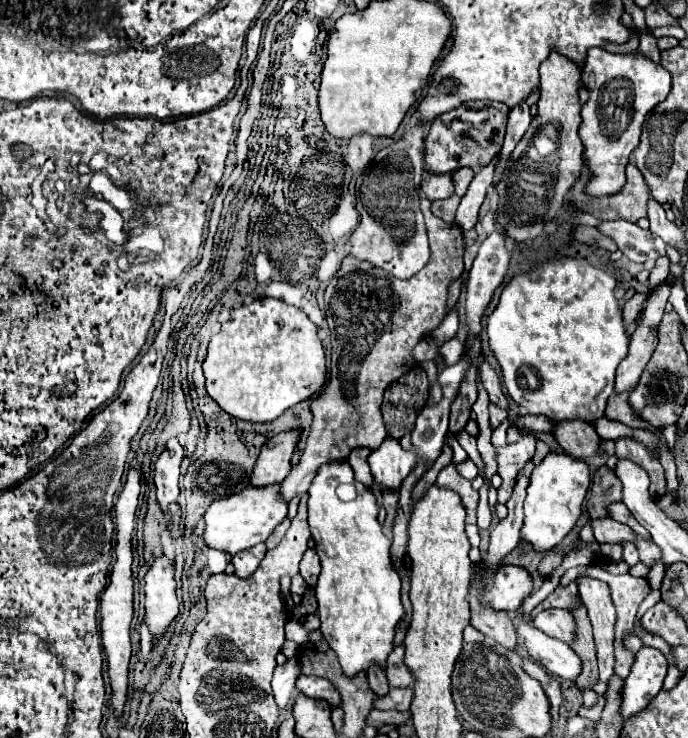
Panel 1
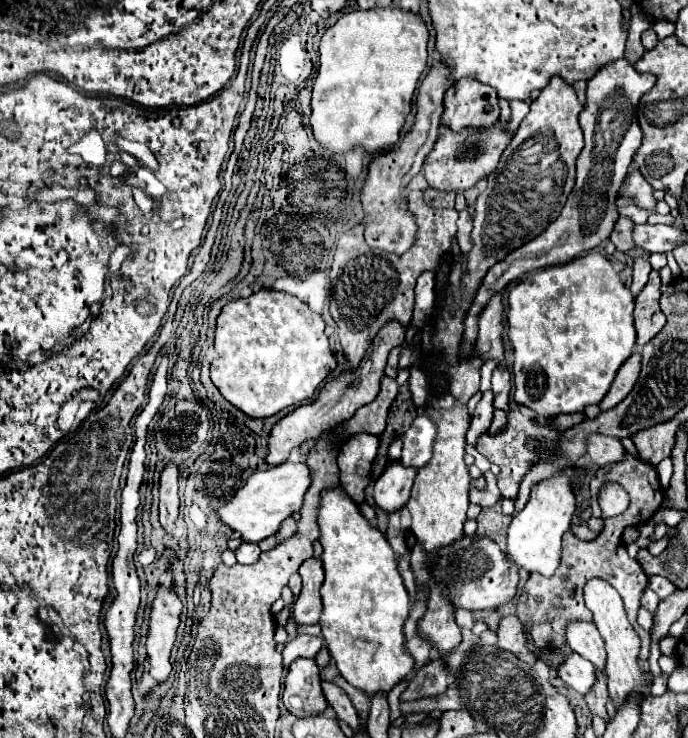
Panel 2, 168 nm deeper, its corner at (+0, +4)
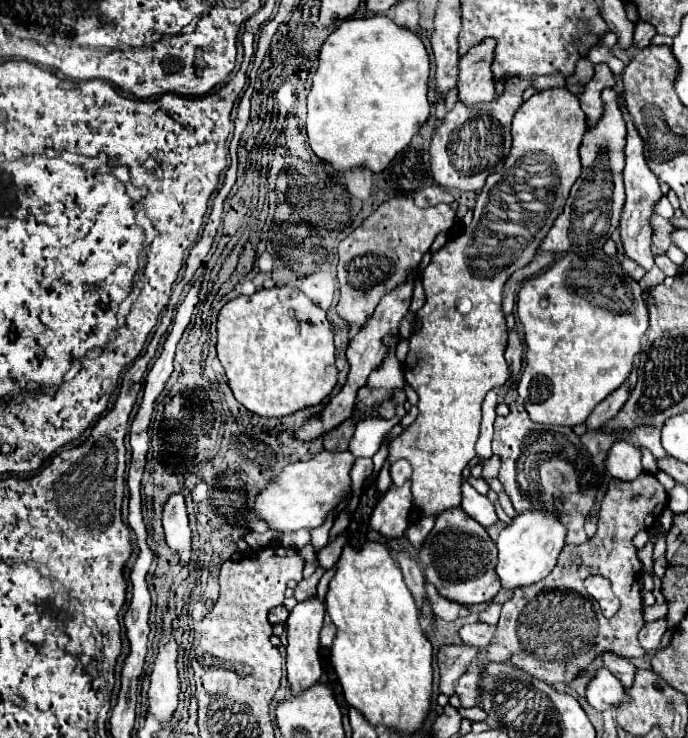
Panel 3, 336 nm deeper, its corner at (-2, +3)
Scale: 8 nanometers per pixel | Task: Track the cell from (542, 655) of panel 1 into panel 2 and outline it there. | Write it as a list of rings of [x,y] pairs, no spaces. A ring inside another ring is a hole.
[[[570,653],[564,657],[564,661],[558,665],[558,675],[564,683],[568,683],[578,693],[588,693],[588,689],[594,683],[594,667],[584,657]]]

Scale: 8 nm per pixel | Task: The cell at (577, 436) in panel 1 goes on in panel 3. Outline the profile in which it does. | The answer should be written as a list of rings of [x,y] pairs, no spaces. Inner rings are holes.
[[[620,442],[620,444],[614,444],[608,458],[606,458],[606,466],[608,466],[608,472],[618,478],[618,480],[634,480],[638,478],[644,468],[640,464],[642,460],[642,454],[638,448],[626,444],[626,442]]]

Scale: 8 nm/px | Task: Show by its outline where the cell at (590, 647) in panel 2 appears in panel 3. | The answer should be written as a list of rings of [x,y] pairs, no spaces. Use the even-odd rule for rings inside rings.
[[[604,652],[600,658],[602,658],[604,666],[606,666],[624,686],[630,686],[630,684],[634,682],[634,674],[636,674],[638,668],[632,664],[632,660],[620,658],[620,656],[608,654],[608,652]]]

